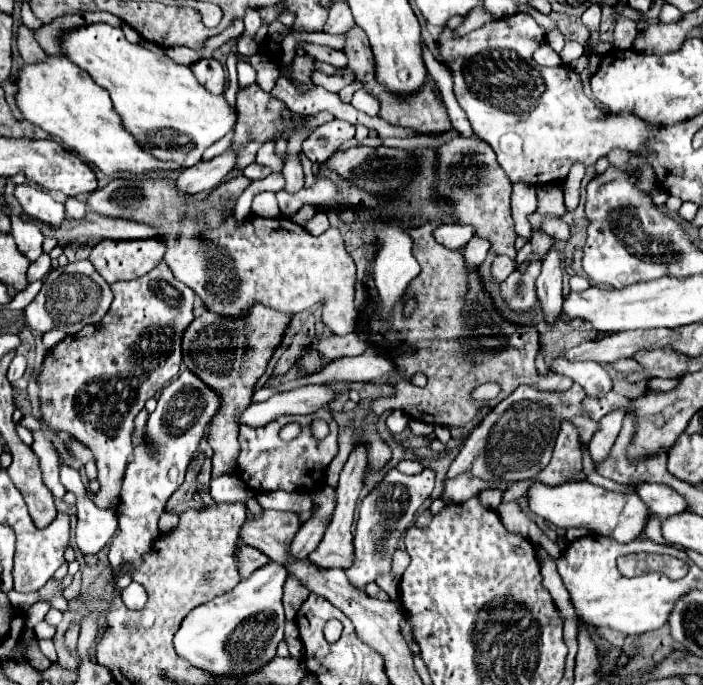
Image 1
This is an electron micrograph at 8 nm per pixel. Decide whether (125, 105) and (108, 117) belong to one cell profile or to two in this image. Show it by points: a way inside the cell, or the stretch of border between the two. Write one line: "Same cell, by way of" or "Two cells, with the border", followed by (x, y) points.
Two cells, with the border (94, 79), (98, 86), (105, 88), (109, 92), (112, 104), (116, 112), (122, 117), (124, 126), (140, 144)

